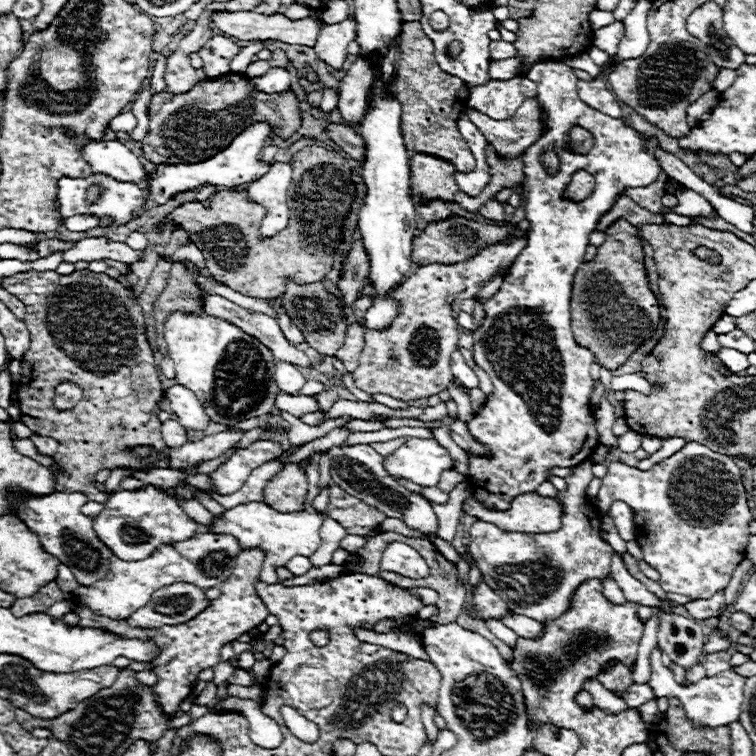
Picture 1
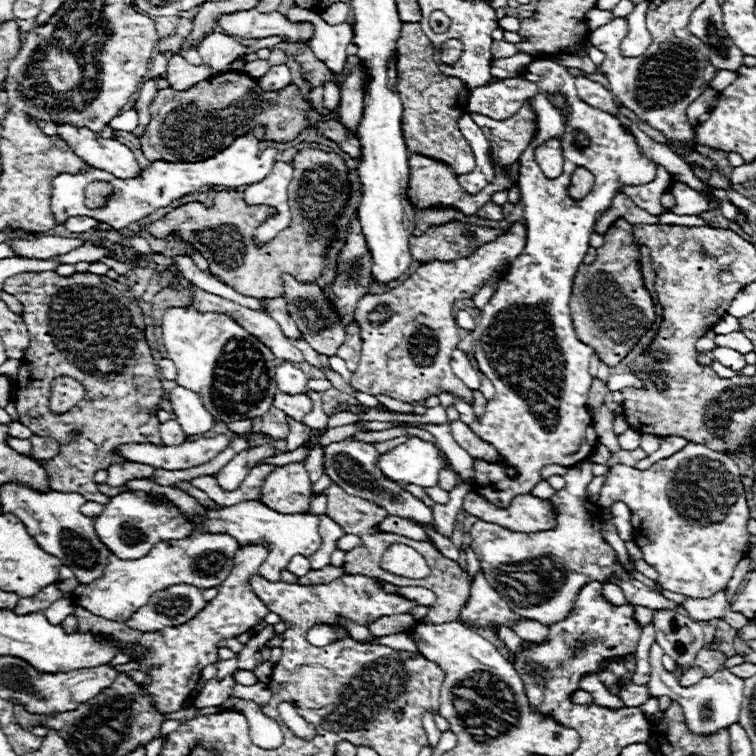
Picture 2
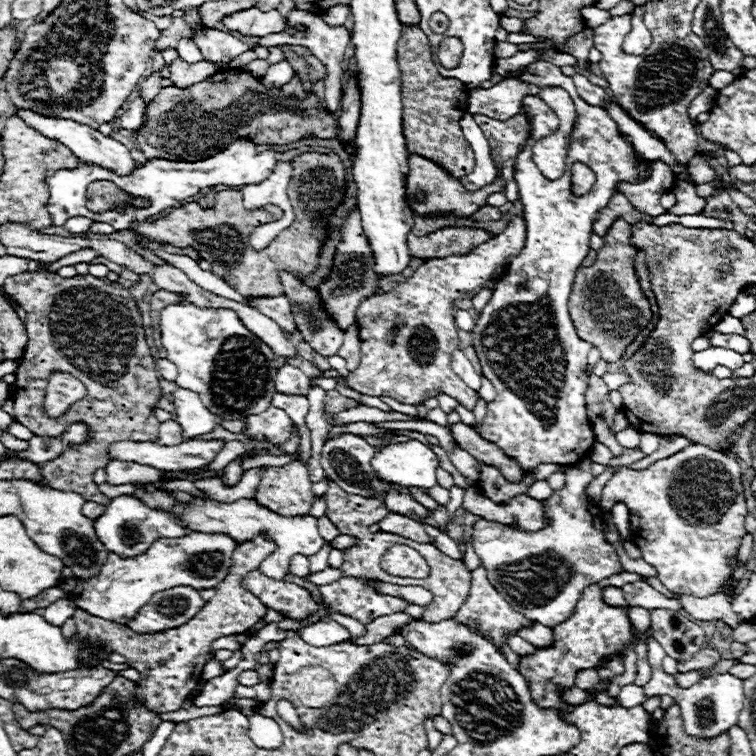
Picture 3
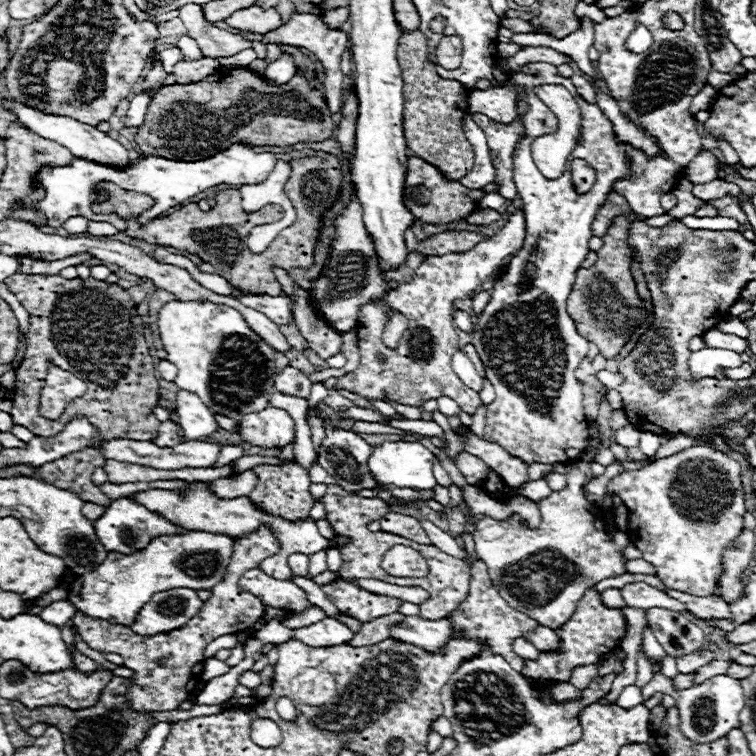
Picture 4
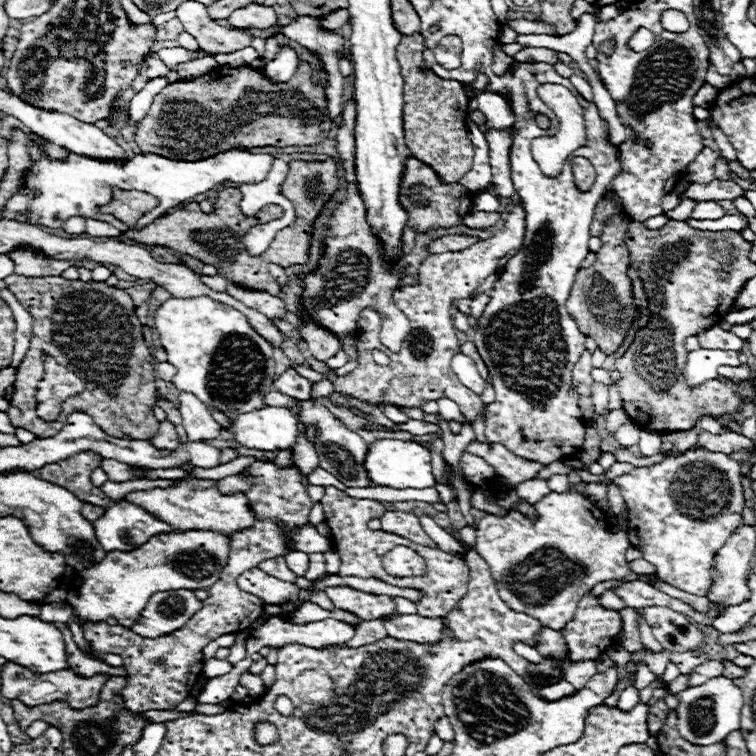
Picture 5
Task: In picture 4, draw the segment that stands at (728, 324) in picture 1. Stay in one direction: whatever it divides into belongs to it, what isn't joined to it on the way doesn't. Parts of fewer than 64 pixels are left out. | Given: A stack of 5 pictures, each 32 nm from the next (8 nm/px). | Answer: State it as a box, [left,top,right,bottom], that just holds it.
[716,318,749,338]

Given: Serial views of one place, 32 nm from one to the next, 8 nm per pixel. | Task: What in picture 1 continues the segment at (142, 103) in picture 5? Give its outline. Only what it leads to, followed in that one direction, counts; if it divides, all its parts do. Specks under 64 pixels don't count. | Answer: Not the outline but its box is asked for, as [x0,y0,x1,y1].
[110,112,136,132]

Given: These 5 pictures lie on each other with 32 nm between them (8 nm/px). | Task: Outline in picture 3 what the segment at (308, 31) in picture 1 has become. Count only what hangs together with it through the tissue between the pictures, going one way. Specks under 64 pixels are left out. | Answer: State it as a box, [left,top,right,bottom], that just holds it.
[222,6,286,36]

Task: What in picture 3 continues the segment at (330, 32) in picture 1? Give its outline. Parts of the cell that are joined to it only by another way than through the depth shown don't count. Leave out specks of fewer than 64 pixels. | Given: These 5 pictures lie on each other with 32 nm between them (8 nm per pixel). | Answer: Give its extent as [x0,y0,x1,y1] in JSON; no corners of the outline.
[258,10,350,112]

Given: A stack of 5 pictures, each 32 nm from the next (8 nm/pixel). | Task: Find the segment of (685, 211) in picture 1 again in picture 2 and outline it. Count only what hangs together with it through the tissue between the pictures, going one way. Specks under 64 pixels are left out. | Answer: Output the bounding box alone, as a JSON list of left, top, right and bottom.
[670,182,708,214]

